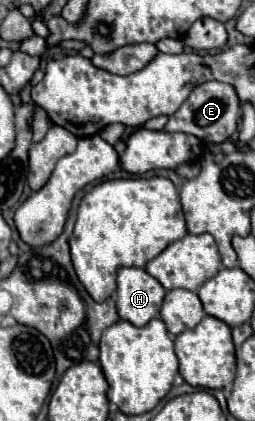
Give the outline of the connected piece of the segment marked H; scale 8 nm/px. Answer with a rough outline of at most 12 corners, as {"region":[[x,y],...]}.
{"region":[[140,267],[118,271],[116,309],[136,327],[158,317],[166,289]]}

